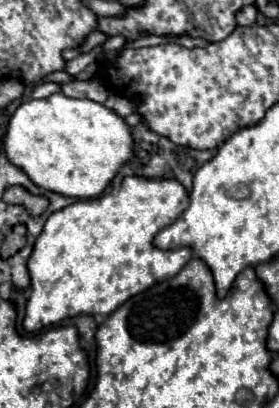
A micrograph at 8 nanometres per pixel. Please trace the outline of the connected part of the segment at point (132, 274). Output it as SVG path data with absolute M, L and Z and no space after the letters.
M126 177L118 193L76 201L54 211L28 259L30 299L24 329L34 333L76 315L110 315L132 295L176 275L192 259L192 251L188 247L162 251L152 245L152 239L188 203L188 191L178 181Z

